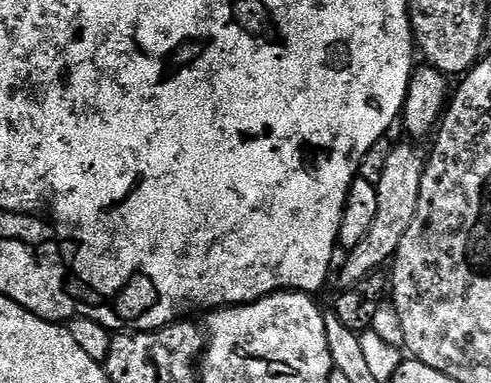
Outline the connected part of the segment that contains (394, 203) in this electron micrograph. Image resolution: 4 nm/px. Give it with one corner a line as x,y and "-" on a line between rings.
394,145
391,156
387,156
387,169
383,171
383,180
377,185
379,196
379,212
375,212
375,221
371,223
371,232
359,245
350,250
347,264
339,272
341,286
348,288
359,284
367,276
378,273
381,265
392,263
397,254
407,228
411,228
411,220
415,220
415,208
419,208
419,188
425,175
427,158
417,146

